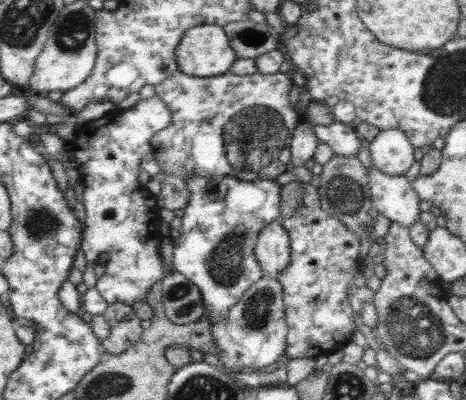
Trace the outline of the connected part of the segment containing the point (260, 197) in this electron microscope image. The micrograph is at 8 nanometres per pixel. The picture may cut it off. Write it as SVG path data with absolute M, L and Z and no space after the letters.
M190 175L186 177L185 182L190 197L188 197L188 204L183 208L182 225L173 235L172 270L183 274L198 286L205 302L204 308L206 308L202 315L208 316L210 324L214 325L226 317L228 309L240 301L249 286L252 286L259 278L266 276L254 256L254 247L260 230L280 217L282 186L276 182L275 178L240 181L228 175Z

